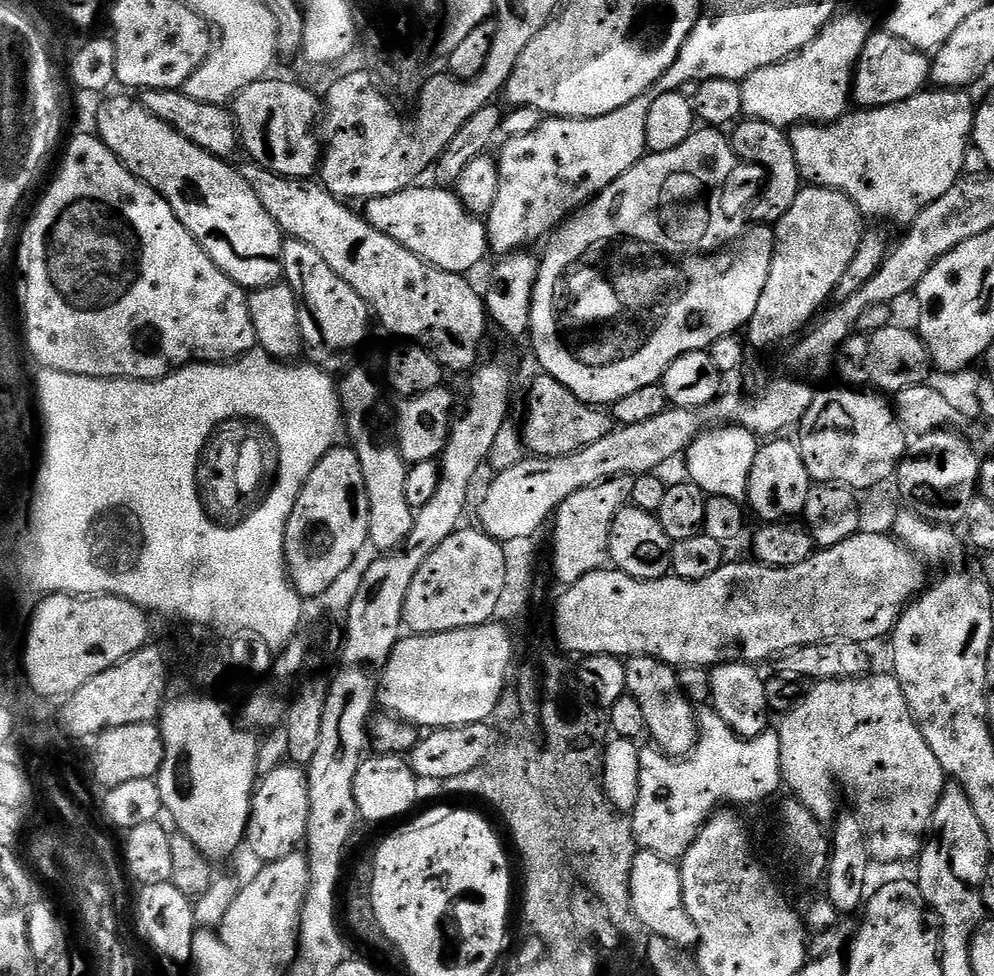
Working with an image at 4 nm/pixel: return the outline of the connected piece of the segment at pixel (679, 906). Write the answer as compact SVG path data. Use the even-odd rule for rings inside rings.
M637 851L630 874L630 894L632 909L654 936L666 938L685 950L695 949L698 932L694 922L690 922L682 902L682 882L679 867L673 861L662 858L653 852Z

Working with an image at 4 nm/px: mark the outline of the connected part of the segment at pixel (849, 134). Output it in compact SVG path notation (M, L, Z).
M925 90L918 93L914 98L906 98L906 102L898 102L894 106L852 110L841 116L840 119L826 124L810 124L807 122L797 124L791 129L790 139L796 151L800 175L809 185L845 192L854 202L854 206L858 206L860 215L865 218L873 216L876 220L893 220L894 223L901 224L901 226L910 225L914 222L914 218L918 218L918 214L922 214L922 210L926 210L926 206L930 206L930 202L938 202L938 198L942 198L942 194L946 194L946 190L950 190L950 186L954 186L962 179L963 172L960 171L964 168L964 159L968 156L968 148L970 152L972 124L976 121L977 105L974 100L972 104L970 93L971 91L968 90Z

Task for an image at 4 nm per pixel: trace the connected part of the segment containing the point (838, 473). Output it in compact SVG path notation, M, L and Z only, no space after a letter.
M852 386L839 387L832 388L829 392L817 391L810 402L810 410L806 410L806 414L800 419L798 447L802 462L806 462L806 470L815 483L842 484L853 490L876 489L895 477L896 468L908 451L909 433L901 424L895 407L889 401L887 404L883 395L872 390L857 390Z

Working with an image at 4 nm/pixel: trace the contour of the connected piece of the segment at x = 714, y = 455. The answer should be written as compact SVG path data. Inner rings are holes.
M736 424L713 426L699 432L689 446L687 479L697 484L703 492L722 498L734 498L734 502L744 504L748 498L748 479L754 470L754 458L758 454L761 441L750 430Z

